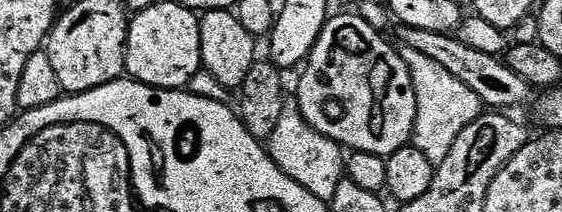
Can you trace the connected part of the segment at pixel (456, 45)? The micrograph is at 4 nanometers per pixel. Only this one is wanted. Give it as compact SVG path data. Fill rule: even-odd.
M399 25L400 46L407 46L416 51L421 51L426 58L433 59L438 66L445 67L454 78L465 83L470 90L475 91L487 107L494 107L499 111L511 111L514 105L523 105L527 100L532 100L533 86L530 81L521 79L517 71L513 71L507 65L502 56L494 57L485 55L485 51L476 51L474 47L465 47L458 36L449 33L438 33L437 31L421 31L408 25Z

